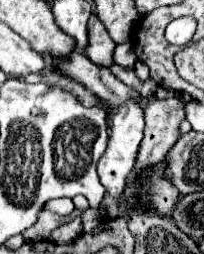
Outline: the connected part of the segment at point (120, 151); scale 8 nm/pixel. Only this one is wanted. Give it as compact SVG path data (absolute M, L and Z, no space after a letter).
M127 102L123 104L117 114L111 118L111 130L109 130L109 144L107 150L103 152L103 156L97 162L97 174L101 184L105 186L105 196L101 202L101 214L107 218L115 218L117 216L117 200L121 196L121 190L127 184L127 176L135 166L135 158L137 158L137 148L141 144L143 138L143 108L137 102Z

